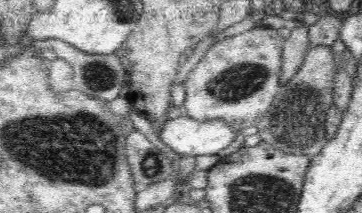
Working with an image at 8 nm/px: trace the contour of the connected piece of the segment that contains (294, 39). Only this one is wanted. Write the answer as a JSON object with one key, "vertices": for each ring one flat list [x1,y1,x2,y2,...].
{"vertices":[[294,27,290,36,283,42,282,72,280,74,280,86,288,83,302,66,306,51,309,49,308,29,306,27]]}

